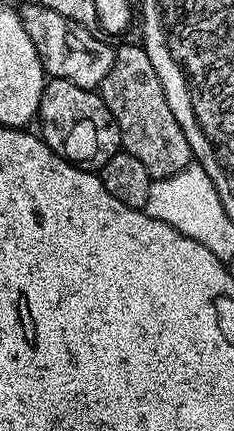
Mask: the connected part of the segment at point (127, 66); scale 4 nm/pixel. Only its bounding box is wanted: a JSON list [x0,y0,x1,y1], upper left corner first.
[100,44,192,180]

